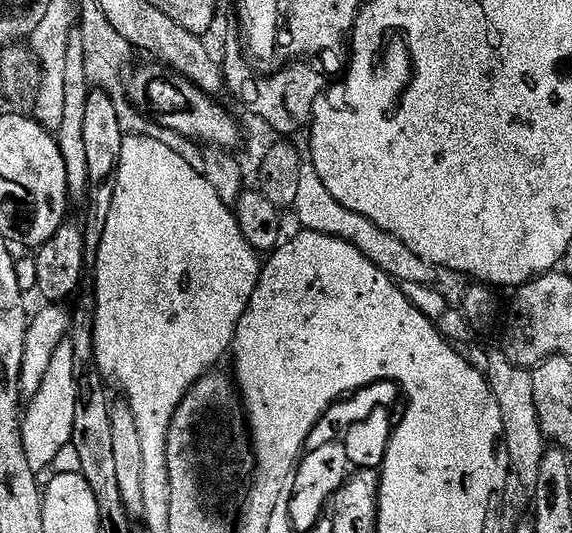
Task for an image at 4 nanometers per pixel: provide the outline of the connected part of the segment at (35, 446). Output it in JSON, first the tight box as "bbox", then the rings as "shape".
{"bbox":[23,341,77,473],"shape":[[[65,341],[57,345],[53,361],[49,361],[49,373],[45,373],[45,385],[37,389],[35,398],[30,400],[28,409],[23,415],[23,444],[25,457],[36,473],[43,470],[62,453],[68,450],[73,433],[73,416],[77,413],[77,377],[73,361],[73,345]]]}

